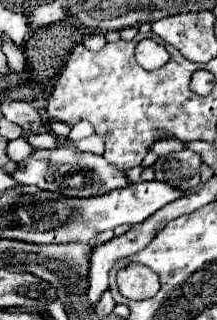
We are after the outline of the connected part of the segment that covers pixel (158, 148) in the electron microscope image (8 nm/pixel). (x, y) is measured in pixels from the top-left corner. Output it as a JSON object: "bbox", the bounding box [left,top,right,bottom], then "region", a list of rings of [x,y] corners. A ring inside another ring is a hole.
{"bbox":[149,141,183,155],"region":[[[157,141],[157,143],[151,145],[149,151],[151,153],[157,153],[157,155],[167,155],[167,153],[179,151],[179,149],[183,149],[183,145],[179,141]]]}

